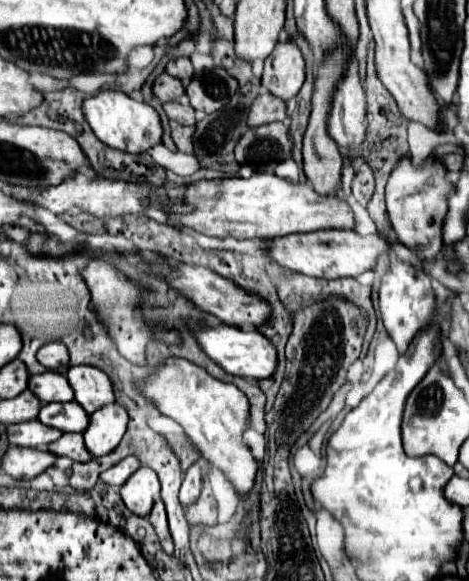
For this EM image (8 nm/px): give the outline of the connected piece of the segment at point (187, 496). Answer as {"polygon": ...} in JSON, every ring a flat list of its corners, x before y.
{"polygon":[[193,463,185,471,185,479,183,479,181,493,179,493,181,505,191,505,193,501,197,501,199,493,201,493,201,469,199,469,197,463]]}

